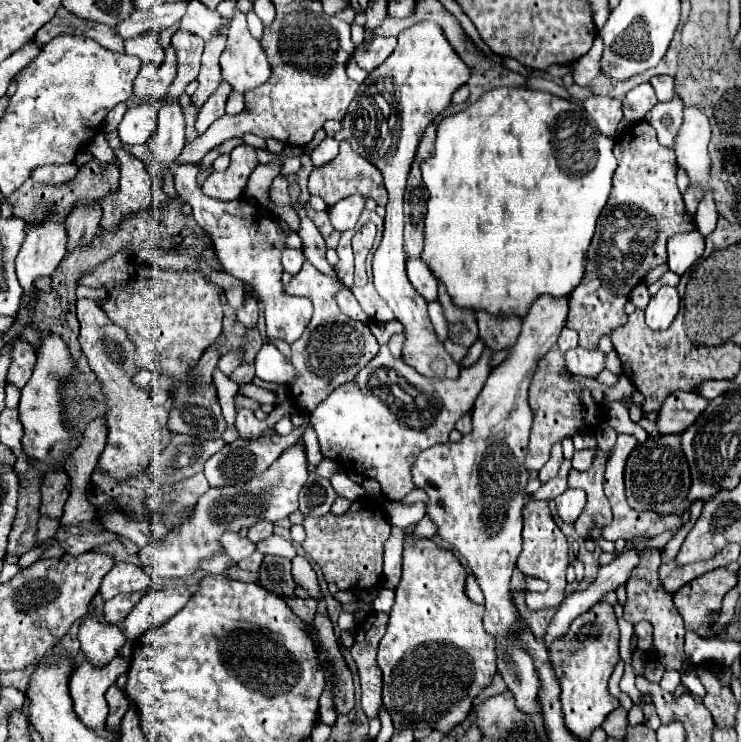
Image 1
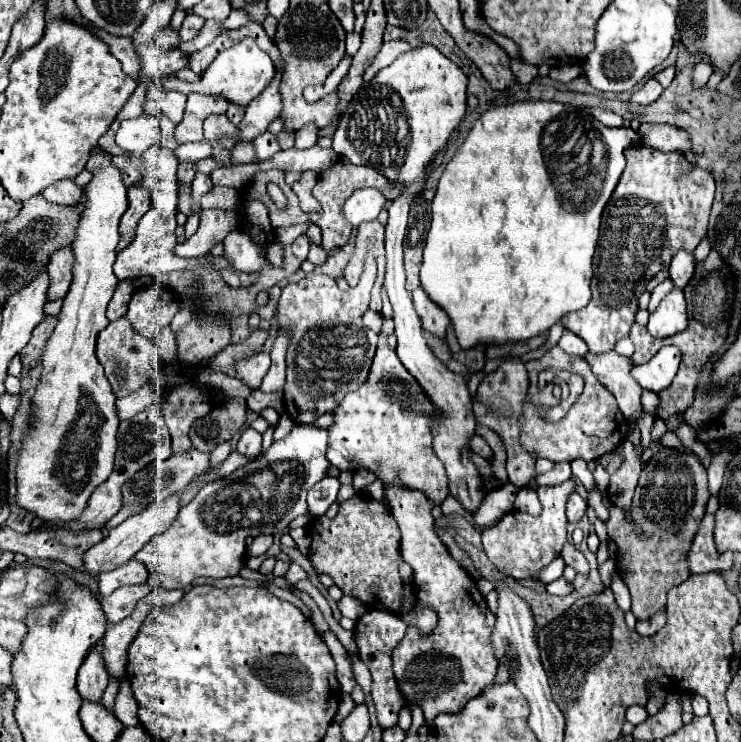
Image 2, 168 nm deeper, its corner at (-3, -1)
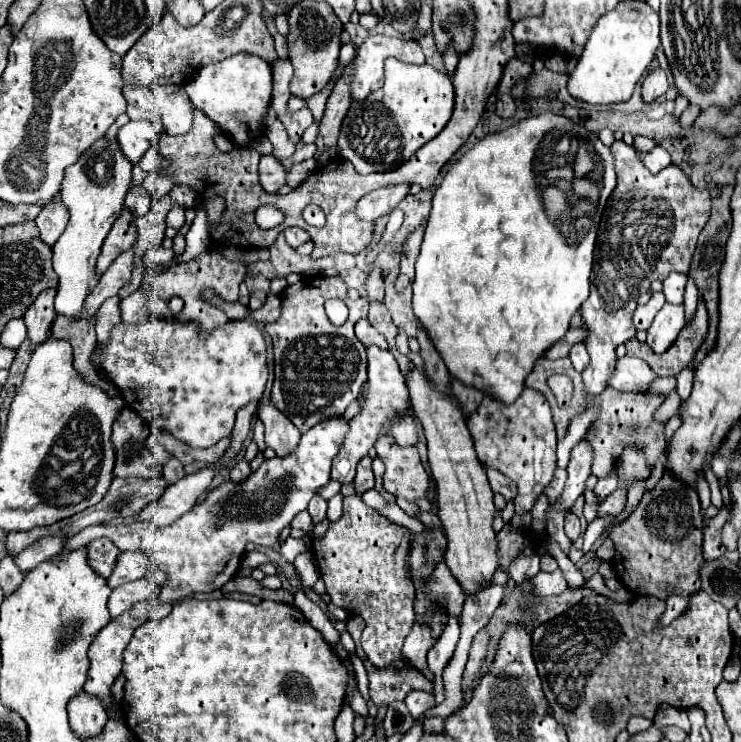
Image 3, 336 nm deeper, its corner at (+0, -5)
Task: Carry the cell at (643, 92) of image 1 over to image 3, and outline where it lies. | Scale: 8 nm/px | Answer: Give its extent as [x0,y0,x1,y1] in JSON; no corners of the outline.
[642,68,668,104]

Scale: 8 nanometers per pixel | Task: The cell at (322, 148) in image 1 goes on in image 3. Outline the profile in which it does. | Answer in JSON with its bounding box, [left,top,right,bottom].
[260,156,288,192]

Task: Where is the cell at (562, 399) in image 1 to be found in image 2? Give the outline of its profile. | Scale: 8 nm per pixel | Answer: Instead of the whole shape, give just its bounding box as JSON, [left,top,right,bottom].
[521,346,629,462]

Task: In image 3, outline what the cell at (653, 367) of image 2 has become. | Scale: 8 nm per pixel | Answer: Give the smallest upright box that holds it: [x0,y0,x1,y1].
[648,376,676,396]

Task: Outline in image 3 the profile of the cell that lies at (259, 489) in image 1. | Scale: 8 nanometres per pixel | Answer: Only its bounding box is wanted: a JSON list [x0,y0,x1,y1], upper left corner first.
[65,416,348,604]

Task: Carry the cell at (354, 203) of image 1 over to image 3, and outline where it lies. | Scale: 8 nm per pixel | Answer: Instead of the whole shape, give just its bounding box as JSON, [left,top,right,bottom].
[356,184,410,222]

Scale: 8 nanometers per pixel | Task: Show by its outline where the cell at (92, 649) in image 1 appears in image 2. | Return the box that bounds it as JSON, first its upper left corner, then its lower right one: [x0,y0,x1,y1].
[77,644,109,702]

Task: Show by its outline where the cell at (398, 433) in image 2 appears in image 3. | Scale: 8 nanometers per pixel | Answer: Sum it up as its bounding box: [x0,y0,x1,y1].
[332,346,418,484]

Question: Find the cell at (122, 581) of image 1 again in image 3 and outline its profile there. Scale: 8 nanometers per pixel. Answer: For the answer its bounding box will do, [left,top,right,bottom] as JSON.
[108,552,152,588]

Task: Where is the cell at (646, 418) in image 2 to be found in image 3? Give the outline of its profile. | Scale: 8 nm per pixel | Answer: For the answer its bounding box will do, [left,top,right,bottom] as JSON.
[598,484,626,516]

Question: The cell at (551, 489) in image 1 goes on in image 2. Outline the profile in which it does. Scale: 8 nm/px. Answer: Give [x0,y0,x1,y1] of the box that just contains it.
[514,487,542,516]

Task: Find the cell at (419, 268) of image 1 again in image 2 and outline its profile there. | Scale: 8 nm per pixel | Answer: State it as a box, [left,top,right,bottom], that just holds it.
[413,288,449,338]

